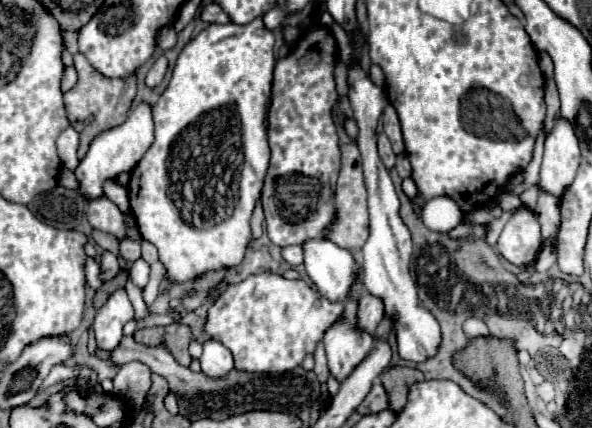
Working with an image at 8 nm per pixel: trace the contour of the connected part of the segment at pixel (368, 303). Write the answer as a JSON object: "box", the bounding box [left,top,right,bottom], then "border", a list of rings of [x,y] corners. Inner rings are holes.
{"box":[359,292,385,334],"border":[[[363,292],[359,300],[359,326],[365,328],[369,334],[373,334],[379,322],[383,320],[383,316],[385,316],[385,310],[383,310],[381,298],[371,296],[369,292]]]}

